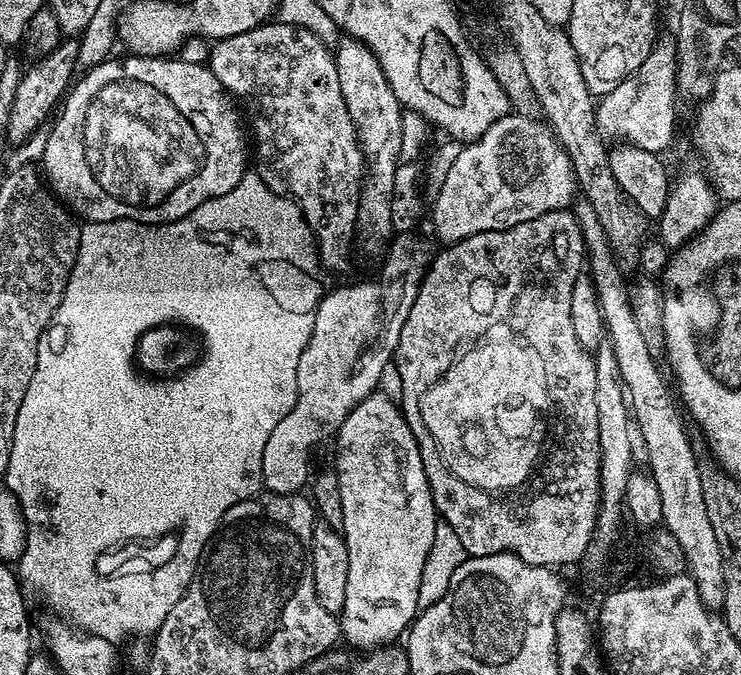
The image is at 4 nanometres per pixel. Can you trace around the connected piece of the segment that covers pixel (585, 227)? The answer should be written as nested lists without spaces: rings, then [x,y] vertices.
[[[579,199],[572,208],[579,224],[586,255],[589,275],[599,296],[599,306],[603,312],[605,331],[618,361],[620,377],[629,398],[630,412],[637,430],[642,436],[652,480],[658,486],[660,516],[663,527],[674,534],[683,548],[685,569],[698,586],[699,597],[707,608],[719,611],[725,602],[724,572],[720,549],[706,512],[700,483],[698,456],[692,449],[689,433],[686,434],[679,419],[675,395],[672,394],[658,368],[659,363],[648,350],[634,320],[629,285],[619,268],[605,231],[594,208],[585,199]]]

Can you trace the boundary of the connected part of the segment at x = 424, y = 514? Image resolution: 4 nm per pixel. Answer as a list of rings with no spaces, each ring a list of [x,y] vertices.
[[[377,390],[367,396],[342,422],[334,437],[338,486],[342,490],[342,535],[350,554],[350,570],[346,577],[346,602],[338,614],[343,639],[359,650],[391,645],[405,635],[418,615],[418,586],[422,582],[422,566],[434,546],[438,513],[432,500],[434,491],[424,469],[425,460],[418,442],[406,422],[403,411],[393,397]]]

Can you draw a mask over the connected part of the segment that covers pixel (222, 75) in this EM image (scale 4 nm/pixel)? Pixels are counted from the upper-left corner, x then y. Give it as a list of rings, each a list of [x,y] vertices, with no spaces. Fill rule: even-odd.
[[[265,22],[259,28],[244,32],[241,36],[232,36],[228,40],[217,40],[211,45],[207,67],[211,68],[217,84],[223,86],[229,96],[240,100],[248,107],[246,120],[252,123],[250,136],[256,139],[254,144],[254,172],[262,178],[262,182],[270,190],[274,190],[279,196],[286,196],[289,200],[295,200],[298,207],[304,212],[306,222],[312,231],[312,237],[316,239],[316,251],[320,258],[320,263],[325,269],[332,272],[344,272],[352,264],[352,250],[354,251],[354,241],[356,239],[356,219],[358,218],[360,189],[364,184],[366,163],[364,152],[360,148],[359,136],[356,133],[354,122],[351,121],[350,113],[346,108],[346,101],[342,98],[341,87],[338,84],[338,70],[335,69],[335,55],[333,49],[327,44],[323,44],[317,36],[310,34],[310,30],[305,28],[295,28],[289,24],[279,22]]]

